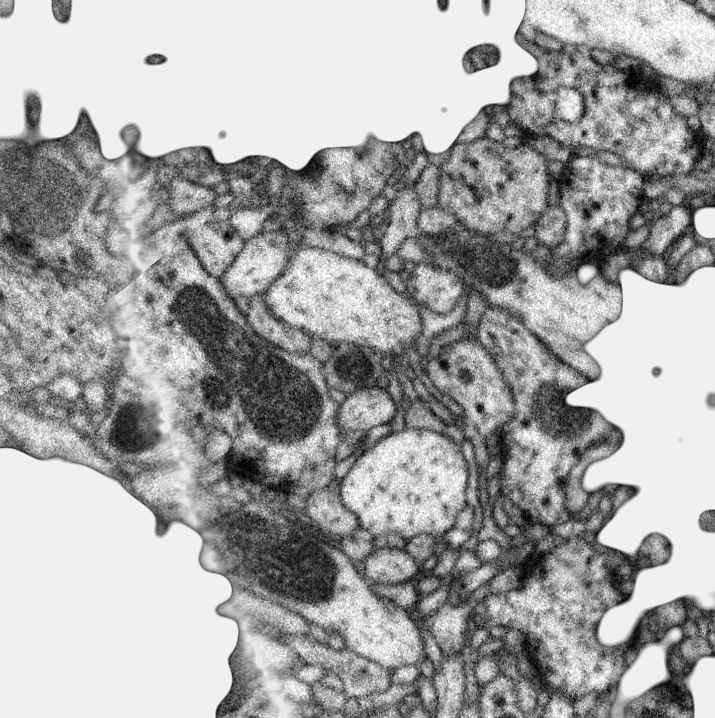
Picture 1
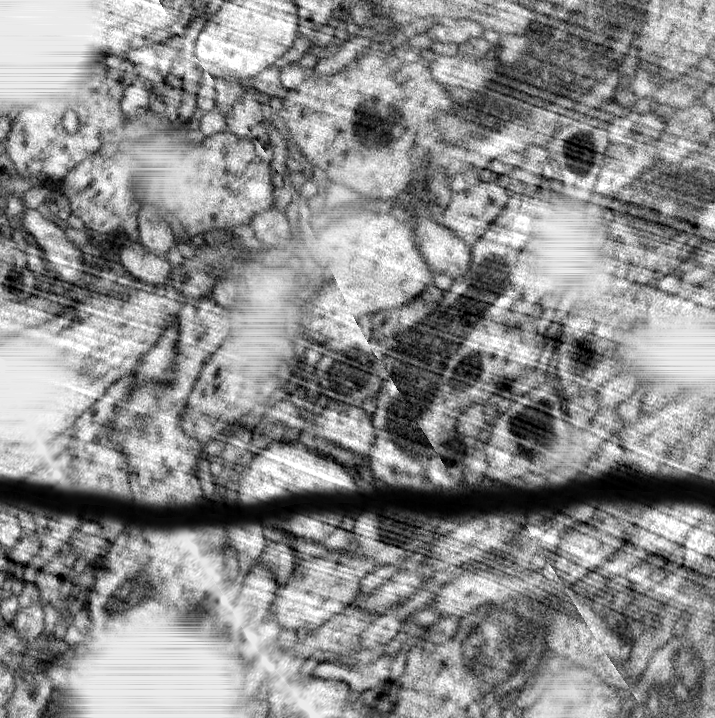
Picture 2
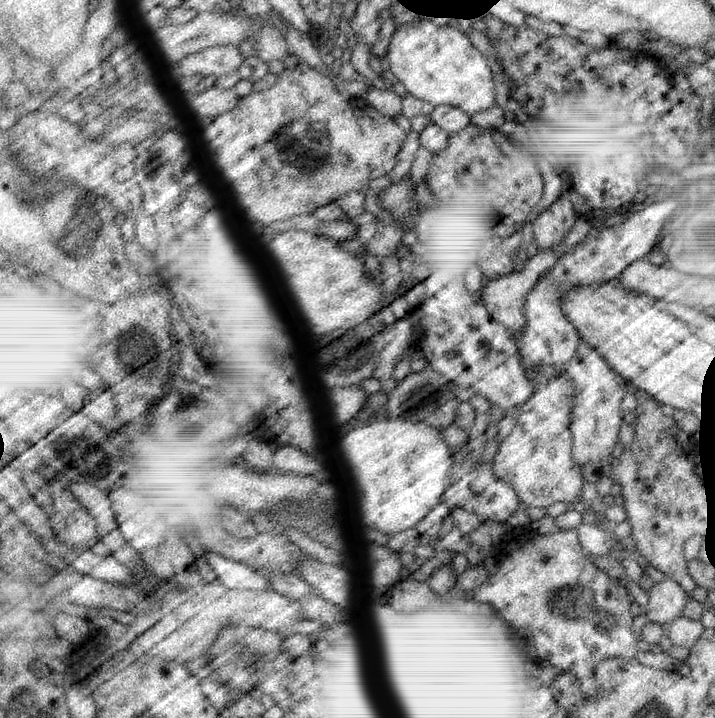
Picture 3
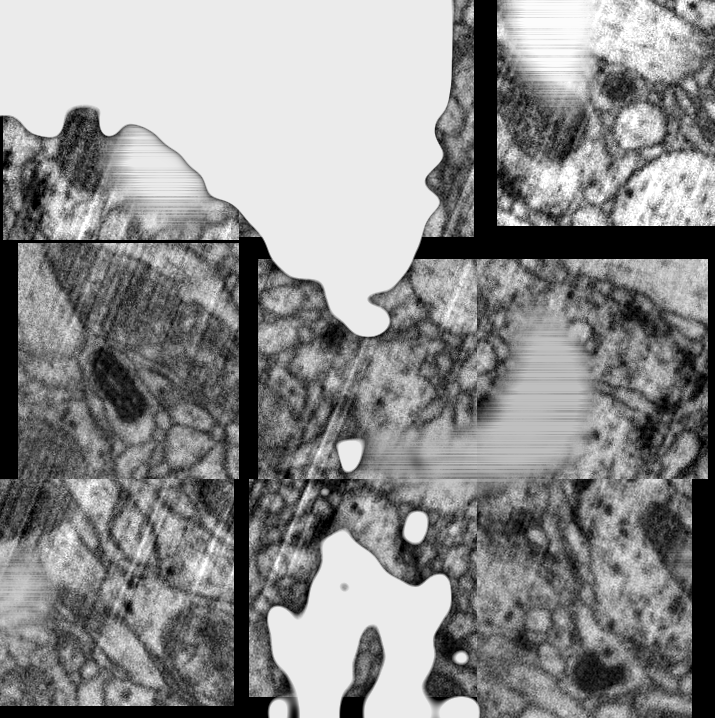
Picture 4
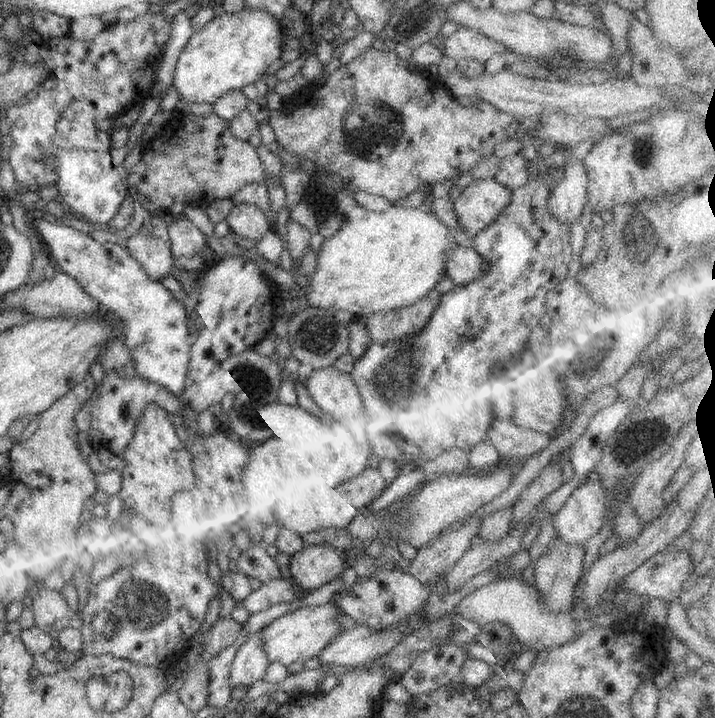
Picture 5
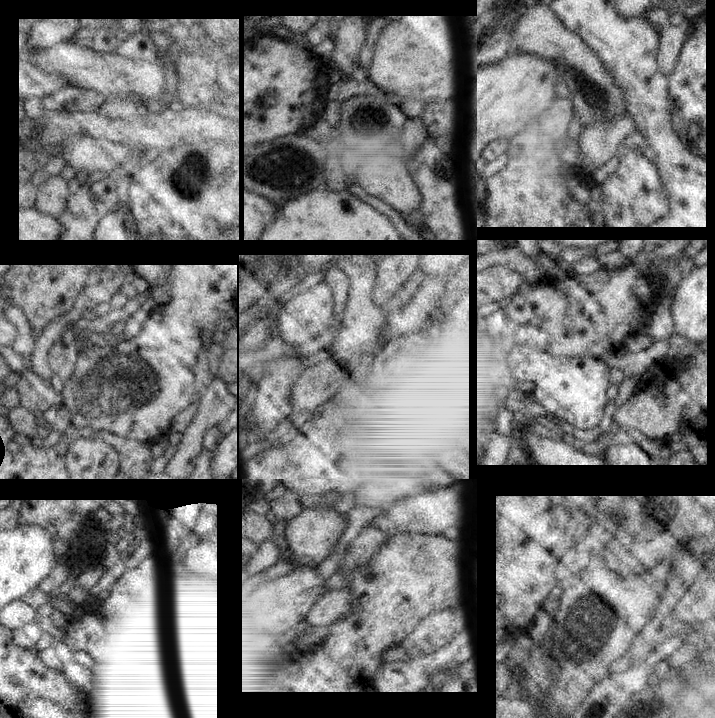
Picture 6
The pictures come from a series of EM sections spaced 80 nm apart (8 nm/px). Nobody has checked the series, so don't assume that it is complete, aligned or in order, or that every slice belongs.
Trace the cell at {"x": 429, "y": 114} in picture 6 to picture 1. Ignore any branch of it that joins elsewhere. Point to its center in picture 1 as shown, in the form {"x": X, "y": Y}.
{"x": 275, "y": 331}

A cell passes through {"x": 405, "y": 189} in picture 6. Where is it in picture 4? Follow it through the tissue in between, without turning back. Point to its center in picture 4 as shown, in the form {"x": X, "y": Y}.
{"x": 641, "y": 125}

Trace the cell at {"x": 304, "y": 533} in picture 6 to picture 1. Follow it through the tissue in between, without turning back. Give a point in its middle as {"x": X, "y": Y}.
{"x": 386, "y": 566}

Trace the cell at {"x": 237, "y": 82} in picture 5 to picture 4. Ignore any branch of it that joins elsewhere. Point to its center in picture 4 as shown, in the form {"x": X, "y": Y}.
{"x": 457, "y": 298}

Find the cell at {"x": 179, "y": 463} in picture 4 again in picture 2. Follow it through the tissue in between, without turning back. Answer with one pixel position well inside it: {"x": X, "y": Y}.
{"x": 528, "y": 179}

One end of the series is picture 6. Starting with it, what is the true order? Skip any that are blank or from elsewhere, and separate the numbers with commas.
6, 5, 3, 2, 1, 4

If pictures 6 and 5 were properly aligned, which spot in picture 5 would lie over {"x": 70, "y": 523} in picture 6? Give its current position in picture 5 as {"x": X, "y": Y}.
{"x": 287, "y": 16}

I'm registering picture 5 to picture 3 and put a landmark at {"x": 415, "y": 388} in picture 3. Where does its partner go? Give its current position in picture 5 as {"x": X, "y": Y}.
{"x": 260, "y": 371}

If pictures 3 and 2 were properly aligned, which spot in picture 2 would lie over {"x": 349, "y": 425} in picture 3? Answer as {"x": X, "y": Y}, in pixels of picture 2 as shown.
{"x": 332, "y": 451}

